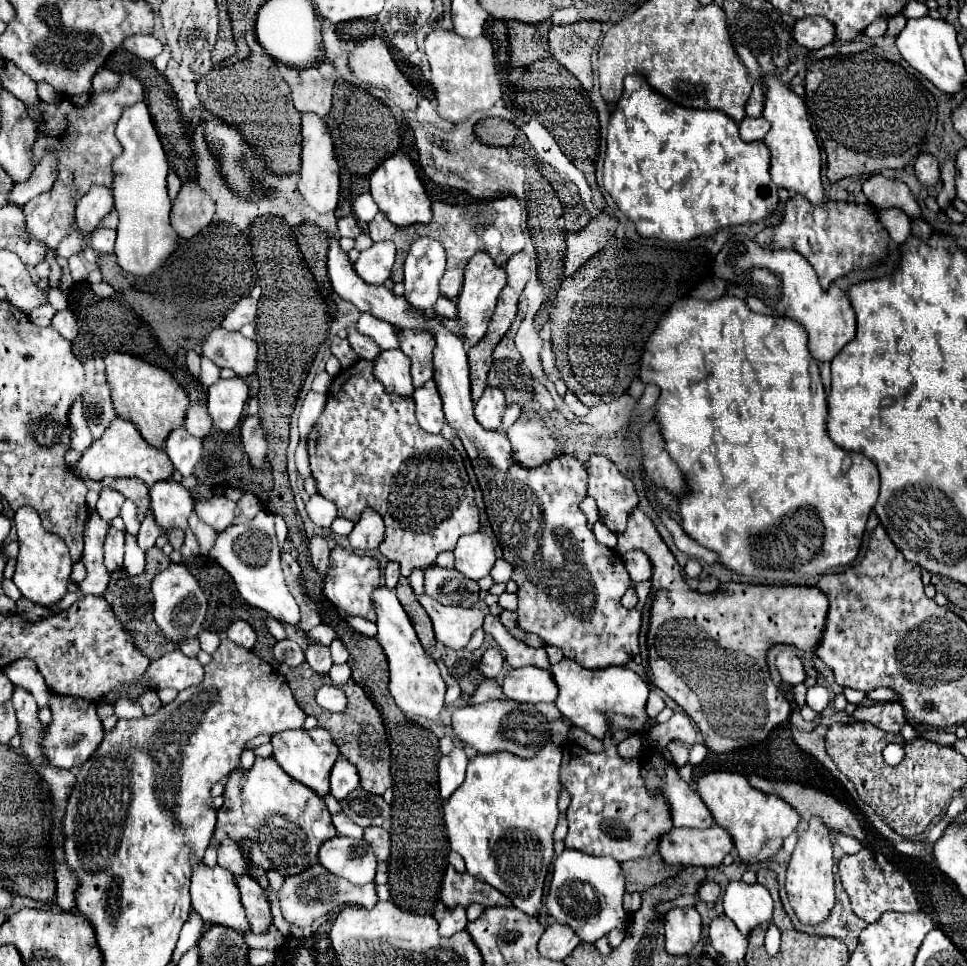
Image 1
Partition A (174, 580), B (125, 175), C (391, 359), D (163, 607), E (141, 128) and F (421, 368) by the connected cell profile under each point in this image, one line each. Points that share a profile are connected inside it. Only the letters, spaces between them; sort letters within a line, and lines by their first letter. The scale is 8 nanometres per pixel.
A D
B E
C
F

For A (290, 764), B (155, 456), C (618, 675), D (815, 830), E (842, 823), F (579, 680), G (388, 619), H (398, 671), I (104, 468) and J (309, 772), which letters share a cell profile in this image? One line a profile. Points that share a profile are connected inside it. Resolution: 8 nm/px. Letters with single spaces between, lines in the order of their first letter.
A J
B I
C F
D
E
G H

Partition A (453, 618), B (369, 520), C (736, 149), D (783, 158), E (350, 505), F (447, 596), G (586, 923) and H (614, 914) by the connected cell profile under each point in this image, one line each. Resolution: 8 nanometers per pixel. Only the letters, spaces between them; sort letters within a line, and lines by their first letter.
A
B
C
D
E
F
G H

